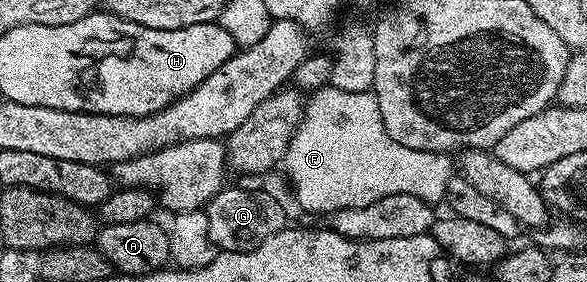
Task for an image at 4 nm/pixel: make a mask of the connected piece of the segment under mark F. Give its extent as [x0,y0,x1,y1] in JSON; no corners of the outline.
[284,87,456,215]

